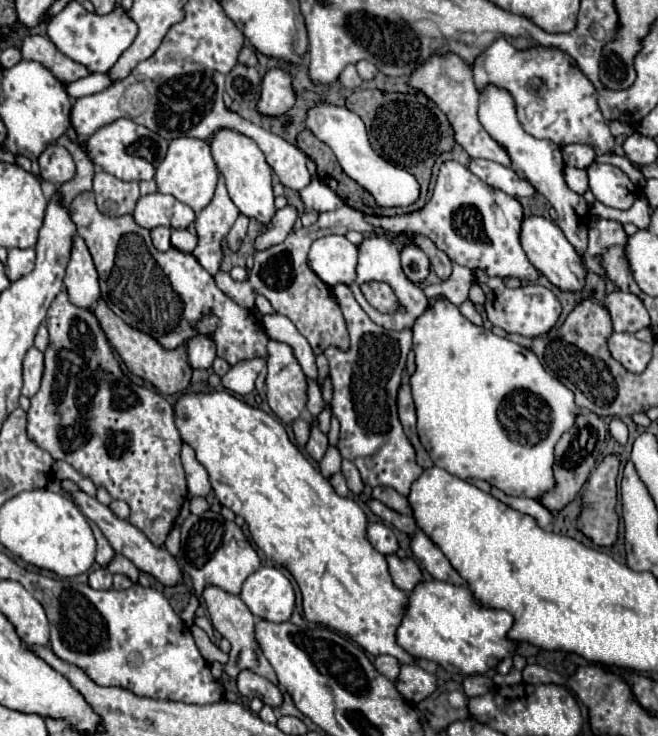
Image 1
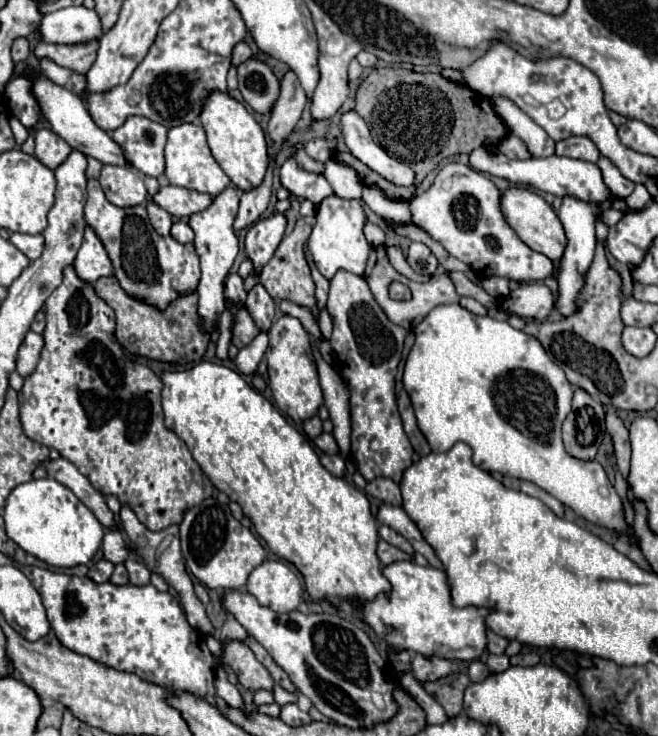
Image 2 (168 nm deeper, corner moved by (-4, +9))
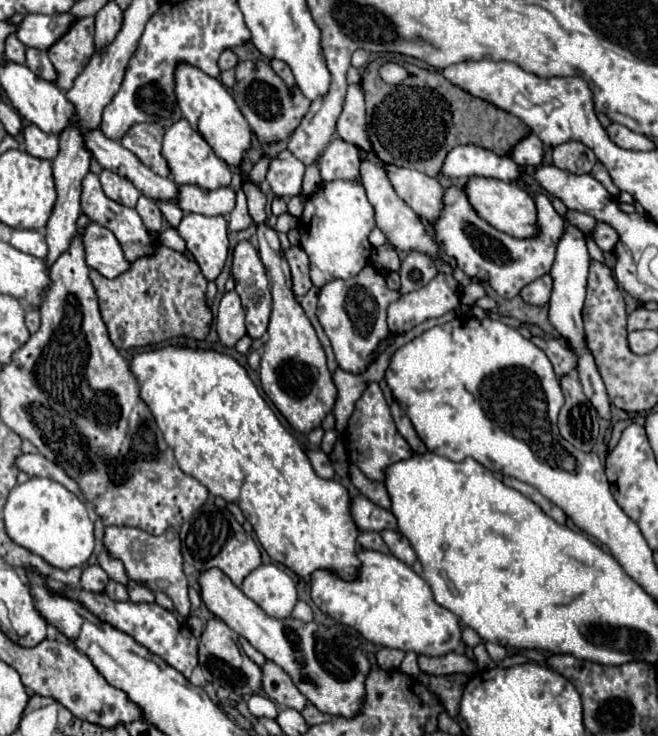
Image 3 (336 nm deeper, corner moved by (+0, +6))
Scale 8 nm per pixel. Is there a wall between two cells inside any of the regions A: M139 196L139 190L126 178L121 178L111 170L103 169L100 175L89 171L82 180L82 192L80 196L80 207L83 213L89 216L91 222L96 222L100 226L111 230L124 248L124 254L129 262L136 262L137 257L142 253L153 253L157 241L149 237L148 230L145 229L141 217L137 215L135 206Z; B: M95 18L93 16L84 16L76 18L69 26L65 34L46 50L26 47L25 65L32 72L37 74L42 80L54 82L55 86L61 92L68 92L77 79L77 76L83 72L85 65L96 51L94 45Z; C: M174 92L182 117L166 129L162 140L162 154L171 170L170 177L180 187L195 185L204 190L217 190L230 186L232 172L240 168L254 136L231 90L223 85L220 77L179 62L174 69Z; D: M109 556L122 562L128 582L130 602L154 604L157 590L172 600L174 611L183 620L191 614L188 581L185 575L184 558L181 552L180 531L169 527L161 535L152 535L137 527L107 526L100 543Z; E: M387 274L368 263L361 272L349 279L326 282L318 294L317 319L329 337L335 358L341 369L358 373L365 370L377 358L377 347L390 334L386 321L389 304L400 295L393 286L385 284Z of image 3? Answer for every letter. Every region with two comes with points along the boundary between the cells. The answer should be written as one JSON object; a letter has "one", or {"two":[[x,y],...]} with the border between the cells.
{"A":{"two":[[99,175],[101,189],[111,199],[125,206],[134,207]]},"B":{"two":[[48,51],[48,59],[56,74],[54,81]]},"C":{"two":[[182,117],[188,121],[233,170]]},"D":{"two":[[130,581],[133,580],[136,583],[141,583],[154,591]]},"E":"one"}

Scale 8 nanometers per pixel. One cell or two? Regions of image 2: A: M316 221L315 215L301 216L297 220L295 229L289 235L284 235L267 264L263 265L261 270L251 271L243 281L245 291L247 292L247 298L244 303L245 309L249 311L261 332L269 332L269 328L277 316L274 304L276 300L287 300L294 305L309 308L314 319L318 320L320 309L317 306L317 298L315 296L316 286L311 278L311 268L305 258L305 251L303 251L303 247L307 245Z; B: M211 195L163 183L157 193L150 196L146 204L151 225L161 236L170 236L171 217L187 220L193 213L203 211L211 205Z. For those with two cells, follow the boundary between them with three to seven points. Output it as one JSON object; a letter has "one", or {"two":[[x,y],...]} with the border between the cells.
{"A":{"two":[[247,292],[253,286],[260,284],[274,301]]},"B":{"two":[[149,198],[154,204],[164,208],[172,215]]}}

